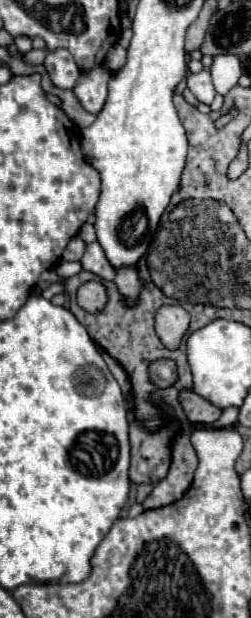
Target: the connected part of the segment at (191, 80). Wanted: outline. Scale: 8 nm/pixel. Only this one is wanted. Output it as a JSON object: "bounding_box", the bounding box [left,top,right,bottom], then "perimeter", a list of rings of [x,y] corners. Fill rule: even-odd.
{"bounding_box":[187,71,215,105],"perimeter":[[[209,71],[189,73],[189,75],[187,75],[187,87],[189,87],[189,91],[191,91],[201,103],[211,105],[213,97],[215,97],[215,89],[213,89],[213,83],[211,83],[211,75],[209,75]]]}

